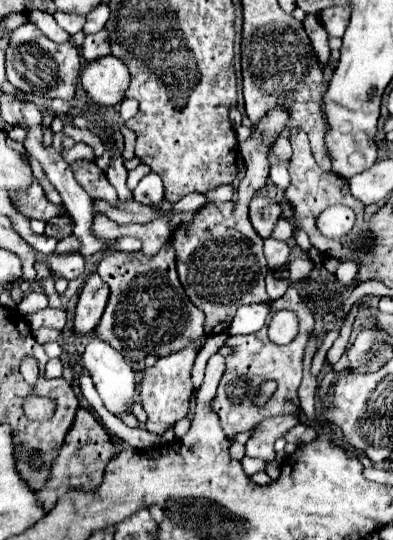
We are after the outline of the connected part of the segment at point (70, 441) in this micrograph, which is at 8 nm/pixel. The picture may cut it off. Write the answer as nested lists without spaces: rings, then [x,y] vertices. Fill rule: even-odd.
[[[80,406],[76,410],[76,418],[72,422],[72,428],[68,430],[64,444],[56,456],[56,464],[52,464],[52,472],[44,484],[44,490],[38,492],[38,498],[44,502],[44,508],[50,510],[56,504],[56,500],[68,490],[98,488],[98,484],[102,482],[104,468],[112,460],[114,454],[116,454],[116,450],[114,450],[114,444],[112,444],[108,430],[92,416],[90,410]],[[72,484],[80,484],[80,486],[72,486]]]

